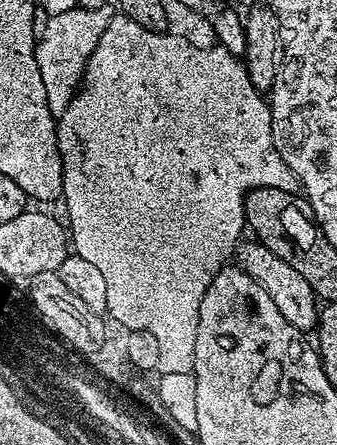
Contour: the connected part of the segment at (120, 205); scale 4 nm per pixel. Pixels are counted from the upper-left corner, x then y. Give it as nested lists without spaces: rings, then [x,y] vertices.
[[[115,16],[111,24],[107,24],[107,32],[103,32],[95,52],[91,52],[91,60],[87,60],[85,76],[81,89],[67,104],[67,112],[57,118],[57,143],[59,156],[63,164],[63,188],[61,198],[65,202],[67,233],[71,239],[72,253],[83,256],[99,268],[104,282],[107,284],[107,300],[112,306],[113,314],[124,322],[129,331],[151,332],[159,344],[159,364],[157,370],[161,374],[171,372],[193,373],[195,364],[195,336],[199,332],[199,304],[213,283],[213,277],[230,261],[242,241],[241,229],[246,229],[245,197],[255,188],[279,188],[282,192],[298,193],[302,189],[295,172],[287,168],[283,156],[273,143],[271,132],[271,112],[266,95],[251,84],[251,76],[247,76],[244,61],[232,54],[220,44],[213,44],[210,50],[204,50],[177,34],[169,34],[159,30],[143,28],[135,20],[124,16]]]

